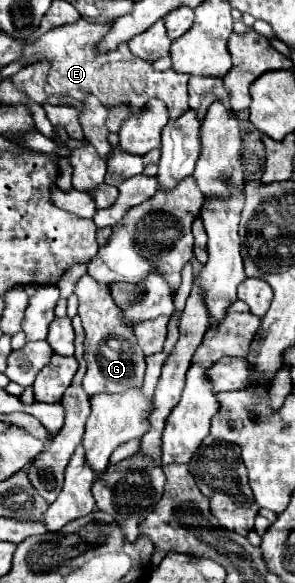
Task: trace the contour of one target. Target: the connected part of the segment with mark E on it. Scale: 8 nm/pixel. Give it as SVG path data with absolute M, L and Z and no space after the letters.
M73 22L55 30L49 30L33 44L23 46L21 60L25 66L35 62L49 62L49 72L45 78L45 92L47 94L65 94L79 102L83 102L89 94L97 96L97 100L109 110L107 128L109 132L117 134L121 124L131 116L137 114L149 98L159 98L165 102L169 110L169 118L175 120L183 112L189 110L189 96L187 96L187 74L175 74L173 70L155 72L149 62L135 58L127 44L119 46L119 50L111 54L95 54L95 46L107 34L111 26L95 26L89 22Z

